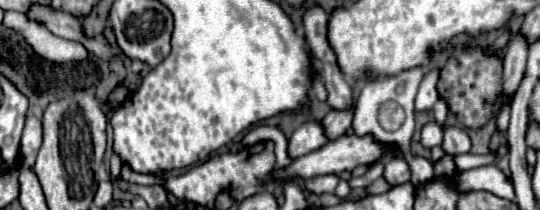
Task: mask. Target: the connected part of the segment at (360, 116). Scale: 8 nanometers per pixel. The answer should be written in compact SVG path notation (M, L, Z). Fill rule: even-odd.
M417 66L417 68L411 68L411 70L403 70L401 74L397 76L391 76L387 80L369 80L365 84L365 88L361 90L361 96L359 100L355 102L355 118L353 118L353 130L355 134L363 136L363 134L373 134L375 140L379 142L387 142L387 144L395 144L399 146L401 150L409 150L409 142L411 142L411 134L413 134L413 128L415 128L415 122L413 122L413 100L415 100L415 94L417 94L417 88L419 88L419 82L423 78L423 68ZM387 100L395 100L397 104L403 106L403 110L407 110L407 118L405 118L405 124L397 130L397 132L385 132L379 122L377 122L377 110L383 102Z

